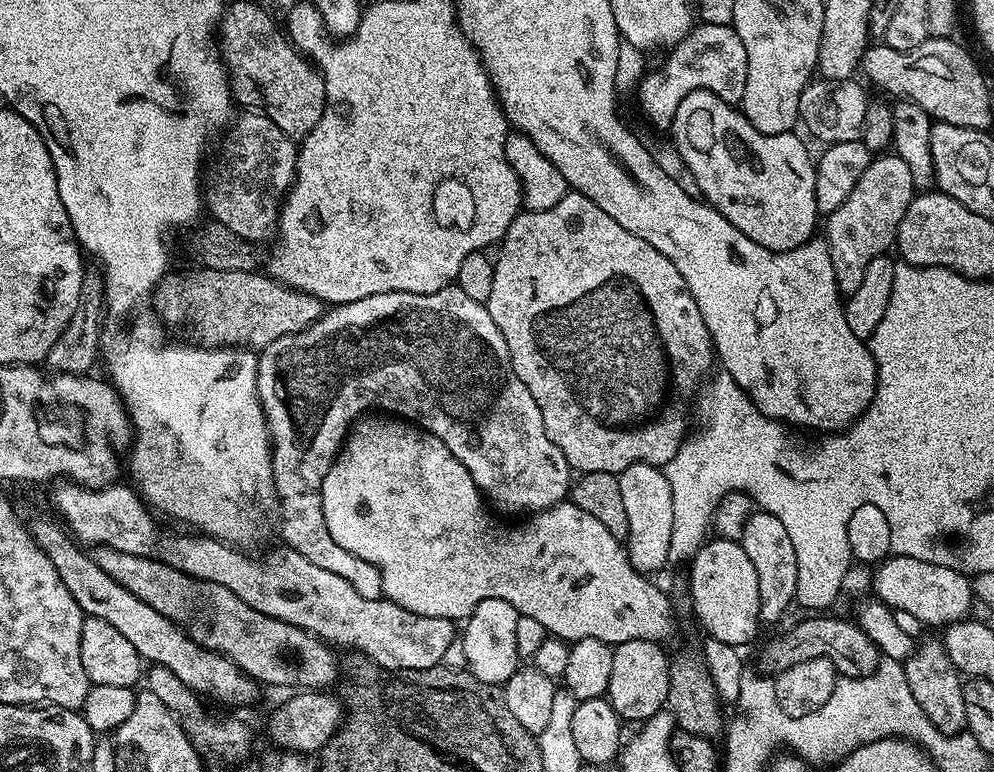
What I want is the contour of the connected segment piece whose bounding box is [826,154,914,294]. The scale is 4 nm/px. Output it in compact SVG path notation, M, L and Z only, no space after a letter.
M880 154L872 159L862 178L858 178L858 186L850 190L846 202L842 202L838 210L827 213L826 239L830 250L830 262L834 266L834 278L841 293L847 294L858 290L862 277L866 275L866 266L870 266L874 258L885 255L895 245L896 231L913 195L914 185L910 166L906 166L901 156Z

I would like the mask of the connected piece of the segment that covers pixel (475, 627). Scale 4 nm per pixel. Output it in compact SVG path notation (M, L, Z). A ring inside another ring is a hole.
M488 598L478 602L476 609L463 621L462 647L465 650L466 668L474 678L487 684L502 686L514 675L521 663L514 638L519 617L520 613L514 610L514 606L510 606L510 602L502 598Z

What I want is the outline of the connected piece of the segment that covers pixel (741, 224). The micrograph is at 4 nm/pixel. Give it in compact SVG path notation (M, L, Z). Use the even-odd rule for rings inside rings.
M694 90L682 98L678 110L672 119L670 129L671 143L682 162L690 170L696 183L696 192L714 210L726 218L746 238L758 242L771 252L789 252L806 241L813 239L818 213L816 210L816 166L814 156L796 137L796 134L767 136L758 130L744 117L739 107L725 103L712 92Z

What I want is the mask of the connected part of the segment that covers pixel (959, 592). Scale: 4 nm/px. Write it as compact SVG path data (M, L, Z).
M892 554L875 569L870 588L881 604L893 610L906 610L914 614L922 626L957 624L971 613L968 611L974 605L974 597L971 579L959 567L952 567L931 560Z

